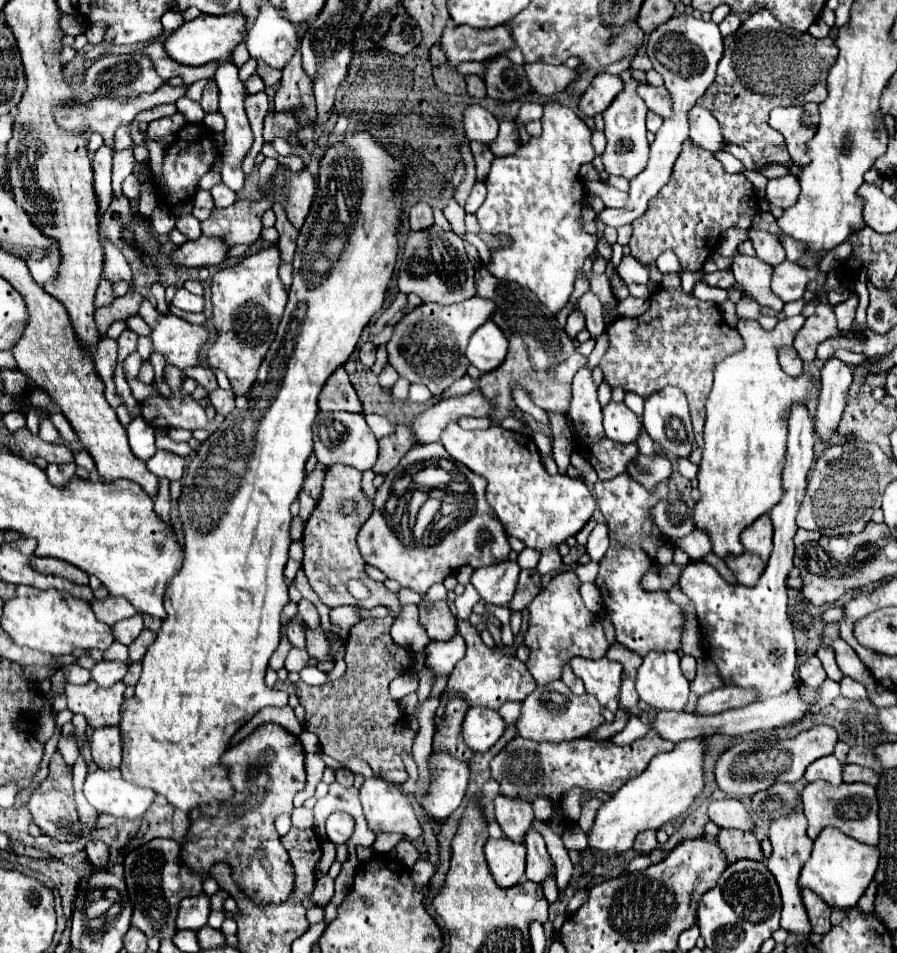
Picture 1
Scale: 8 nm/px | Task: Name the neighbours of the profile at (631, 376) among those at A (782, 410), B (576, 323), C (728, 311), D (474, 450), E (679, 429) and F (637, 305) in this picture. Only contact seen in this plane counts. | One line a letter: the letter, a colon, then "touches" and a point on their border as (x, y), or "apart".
A: touches (713, 383)
B: apart
C: touches (724, 320)
D: apart
E: touches (687, 406)
F: touches (637, 315)

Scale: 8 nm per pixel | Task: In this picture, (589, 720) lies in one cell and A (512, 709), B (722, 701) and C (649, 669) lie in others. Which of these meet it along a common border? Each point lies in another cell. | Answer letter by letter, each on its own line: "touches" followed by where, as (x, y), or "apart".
A: touches (519, 712)
B: apart
C: apart

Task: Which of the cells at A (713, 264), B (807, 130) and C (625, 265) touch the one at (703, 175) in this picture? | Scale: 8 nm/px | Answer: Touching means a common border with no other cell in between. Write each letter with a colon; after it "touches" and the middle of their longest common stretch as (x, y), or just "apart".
A: touches (706, 259)
B: apart
C: touches (637, 259)

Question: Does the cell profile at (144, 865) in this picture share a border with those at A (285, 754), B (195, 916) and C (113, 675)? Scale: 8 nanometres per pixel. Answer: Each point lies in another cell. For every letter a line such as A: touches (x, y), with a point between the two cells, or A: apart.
A: touches (187, 865)
B: touches (179, 907)
C: apart

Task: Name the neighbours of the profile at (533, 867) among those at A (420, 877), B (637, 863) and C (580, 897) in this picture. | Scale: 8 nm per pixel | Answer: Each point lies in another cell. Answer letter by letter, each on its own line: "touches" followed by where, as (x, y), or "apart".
A: apart
B: apart
C: apart

